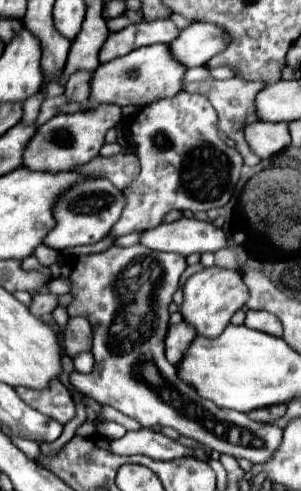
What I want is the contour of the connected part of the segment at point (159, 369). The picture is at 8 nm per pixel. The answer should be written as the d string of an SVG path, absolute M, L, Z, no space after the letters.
M140 244L130 248L110 246L106 252L76 258L70 274L74 302L68 306L68 314L84 316L92 324L96 364L90 374L72 372L70 382L96 402L134 418L142 428L170 426L220 454L264 464L280 448L282 430L276 424L252 422L246 414L202 400L194 388L178 380L176 368L164 356L168 304L184 270L184 256L154 252Z

